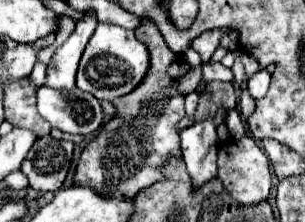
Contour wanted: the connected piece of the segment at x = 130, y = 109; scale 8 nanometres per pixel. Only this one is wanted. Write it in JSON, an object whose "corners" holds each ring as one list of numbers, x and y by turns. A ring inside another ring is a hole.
{"corners":[[144,19,142,27,136,31,136,39,140,39,150,51,152,65,148,75,134,93,114,101,120,115,104,123,98,135,88,143,74,177,76,185,90,185,92,189,98,189,98,193,118,197,134,195,156,179,162,179,162,163,168,157,180,157,180,135,176,125,184,117,184,97,174,89,174,79,168,77,168,67,178,59,178,55,170,51,152,21]]}

